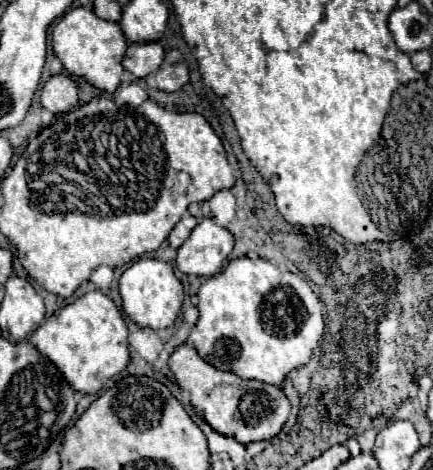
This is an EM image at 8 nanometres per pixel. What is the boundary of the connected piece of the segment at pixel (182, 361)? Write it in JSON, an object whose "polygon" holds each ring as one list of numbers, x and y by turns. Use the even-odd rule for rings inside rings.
{"polygon":[[189,344,175,348,169,358,169,368,175,374,177,384,191,394,191,404,203,412,207,424,219,434,235,436,235,440,241,444,273,438,279,434,289,416,291,404,281,388,263,384,259,380,243,380,233,372,221,372,207,364]]}

